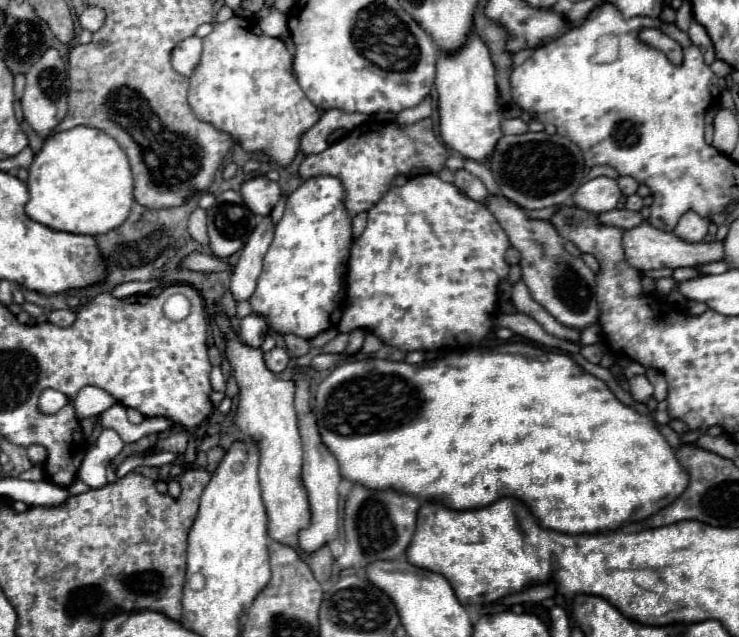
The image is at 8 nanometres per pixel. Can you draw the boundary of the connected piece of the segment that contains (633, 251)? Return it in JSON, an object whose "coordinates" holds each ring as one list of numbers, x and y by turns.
{"coordinates":[[642,223,642,225,636,225,632,229,626,229,624,237,622,237,622,245,624,245,626,263,630,267,638,269,638,271,662,269,662,267,670,267,670,269,694,267,698,263,710,263,710,261,720,261,722,259,722,243,702,241,698,245,690,245,690,243,678,239,674,233,654,229,650,223]]}

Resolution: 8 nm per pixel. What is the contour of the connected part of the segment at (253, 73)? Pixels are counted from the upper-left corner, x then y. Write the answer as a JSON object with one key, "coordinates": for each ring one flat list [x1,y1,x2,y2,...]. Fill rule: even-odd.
{"coordinates":[[238,15,224,23,214,23,212,33,202,39,204,51,190,77,188,103,200,121,206,121,216,129,232,135,246,153,260,151,268,155,270,161,274,161,278,167,288,167,300,153,300,137,318,123,320,111,300,89,292,73,292,55,284,41,258,31,260,29,256,27,254,19,244,19]]}

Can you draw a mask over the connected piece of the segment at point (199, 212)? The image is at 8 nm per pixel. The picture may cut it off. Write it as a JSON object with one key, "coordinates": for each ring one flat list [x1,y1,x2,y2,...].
{"coordinates":[[194,209,190,219,188,219,188,233,192,235,194,241,198,243,208,243,208,237,206,237,206,211,204,209]]}

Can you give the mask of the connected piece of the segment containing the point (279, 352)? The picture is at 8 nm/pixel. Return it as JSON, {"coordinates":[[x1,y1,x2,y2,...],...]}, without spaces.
{"coordinates":[[274,347,272,351,264,353,264,361,266,361,266,367,268,367,272,373,280,373,280,371,284,371,284,369,288,367,290,357,288,357,288,353,286,353,284,349]]}

